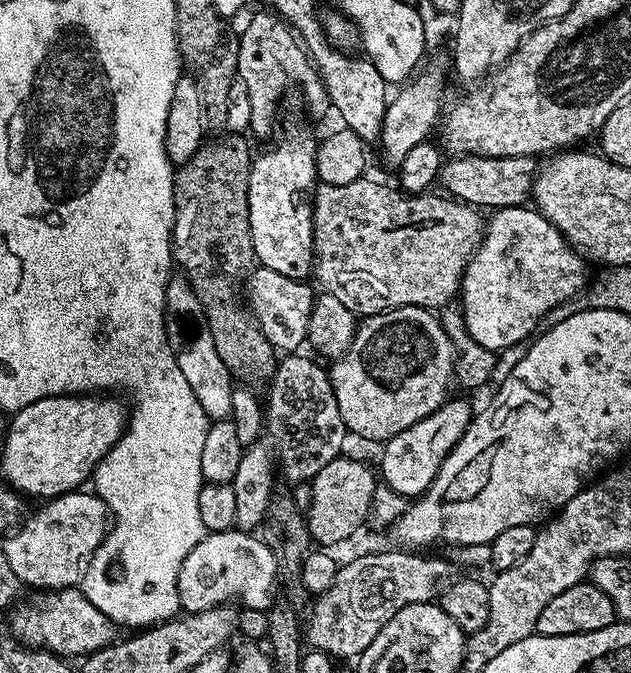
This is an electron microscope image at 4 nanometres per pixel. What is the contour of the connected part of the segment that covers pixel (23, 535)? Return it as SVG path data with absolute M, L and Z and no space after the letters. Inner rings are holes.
M77 490L51 497L47 502L41 503L44 505L32 517L29 515L15 531L3 537L2 551L6 554L6 562L10 562L10 570L18 574L21 585L33 584L31 587L36 590L59 590L71 588L83 581L88 564L110 527L110 513L104 505L104 499L96 495L95 491L84 491Z

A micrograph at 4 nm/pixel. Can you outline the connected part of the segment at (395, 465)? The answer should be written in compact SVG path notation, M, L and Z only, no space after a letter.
M445 399L444 405L420 422L414 422L402 434L394 434L394 438L383 441L384 453L380 456L379 475L387 487L392 488L405 498L419 498L434 482L442 462L454 450L454 446L466 434L474 415L464 400Z

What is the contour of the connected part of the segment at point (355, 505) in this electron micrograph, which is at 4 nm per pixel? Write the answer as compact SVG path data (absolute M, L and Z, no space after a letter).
M341 454L310 480L312 497L306 505L306 519L308 532L317 545L340 544L370 520L372 499L376 497L378 487L377 473L373 469L372 472L362 461Z

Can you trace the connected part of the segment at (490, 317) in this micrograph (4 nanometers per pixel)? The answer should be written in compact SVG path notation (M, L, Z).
M535 207L495 209L487 217L482 242L466 266L464 277L460 279L458 304L464 307L462 323L469 330L471 338L494 353L527 340L535 333L539 320L548 310L584 291L590 280L590 273L584 269L584 264L585 257L575 252L564 240L564 235Z

